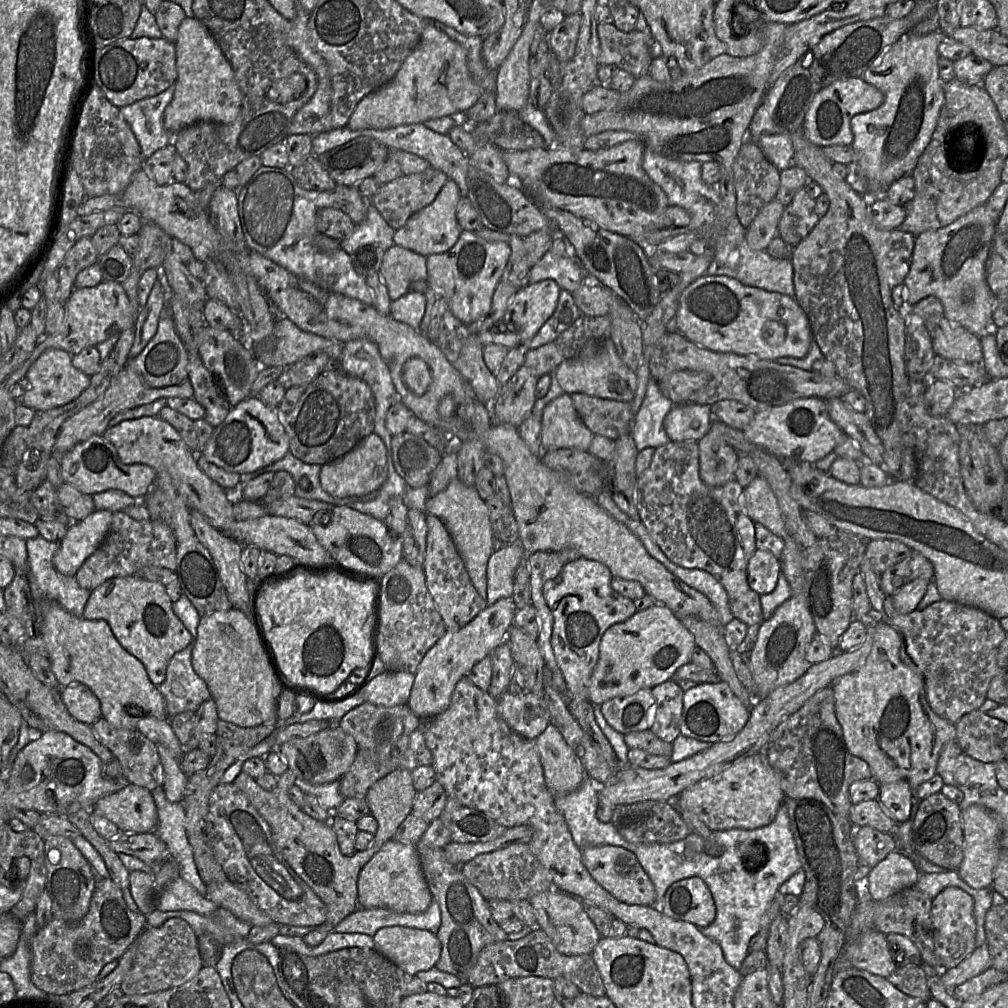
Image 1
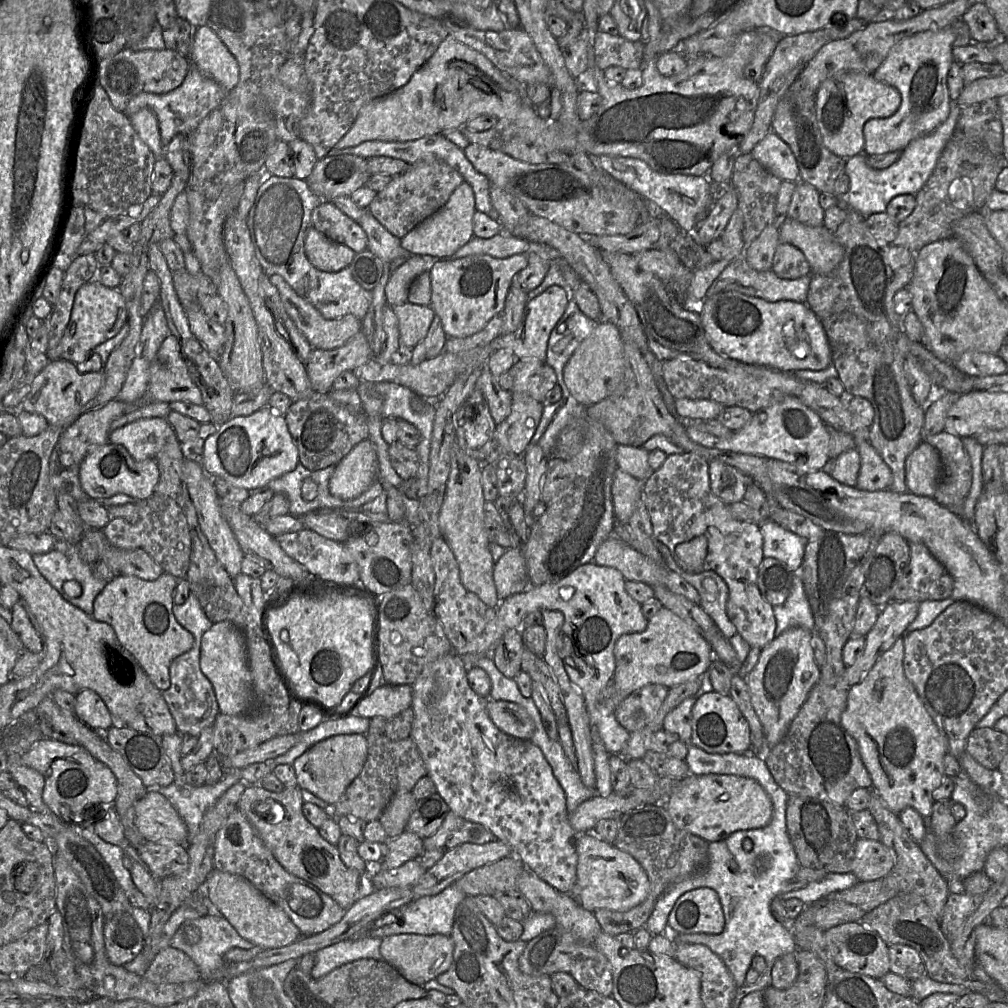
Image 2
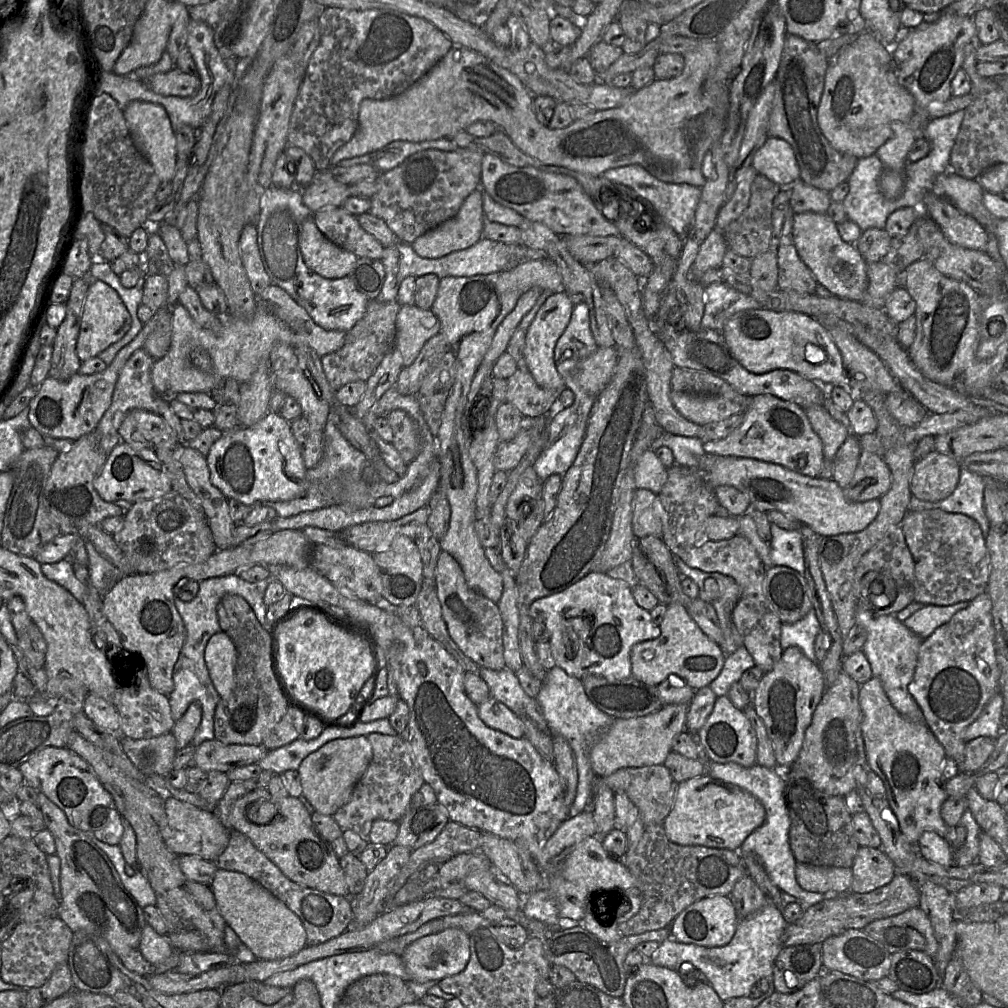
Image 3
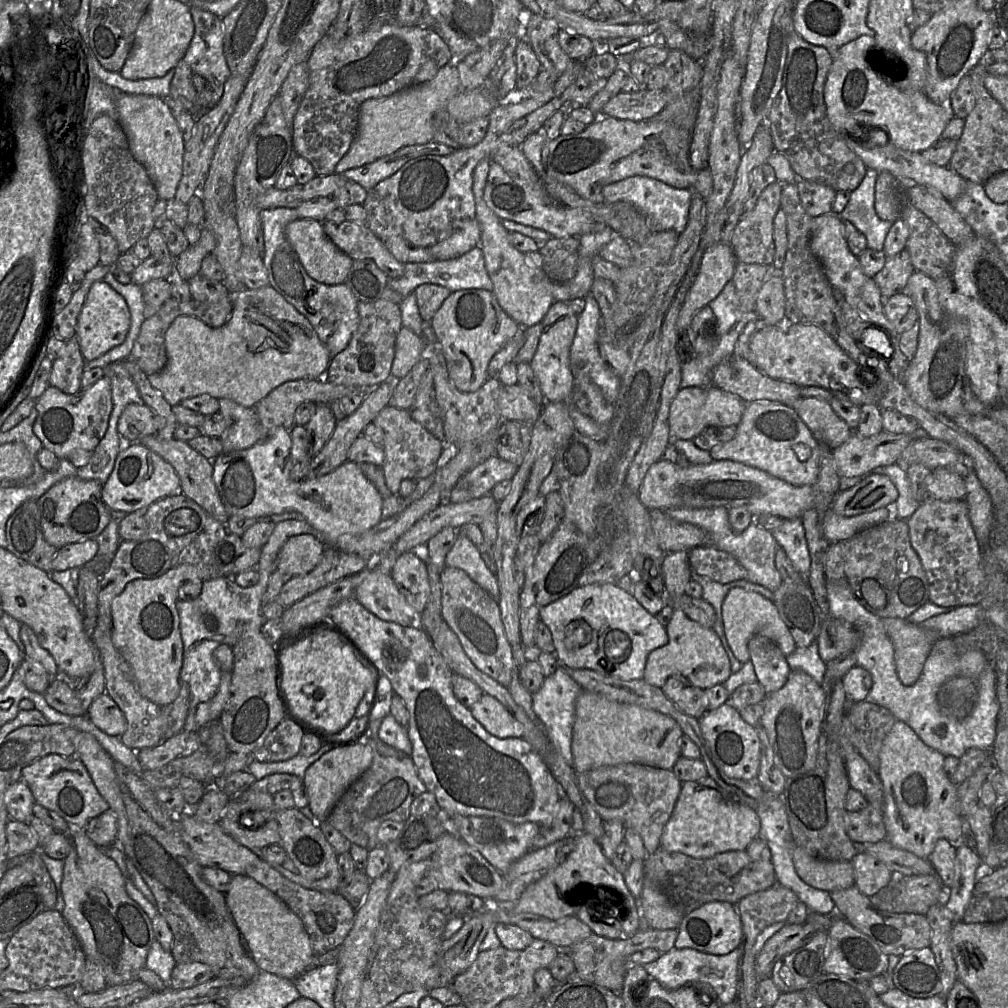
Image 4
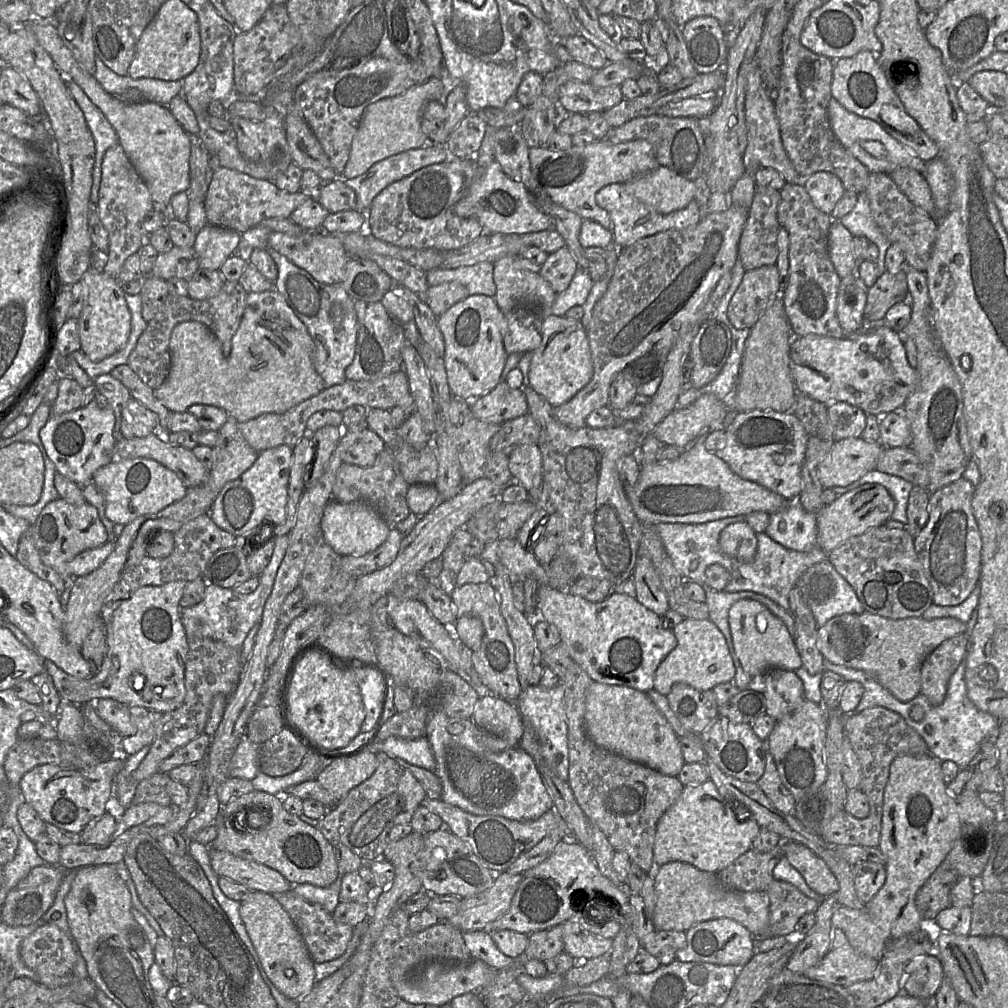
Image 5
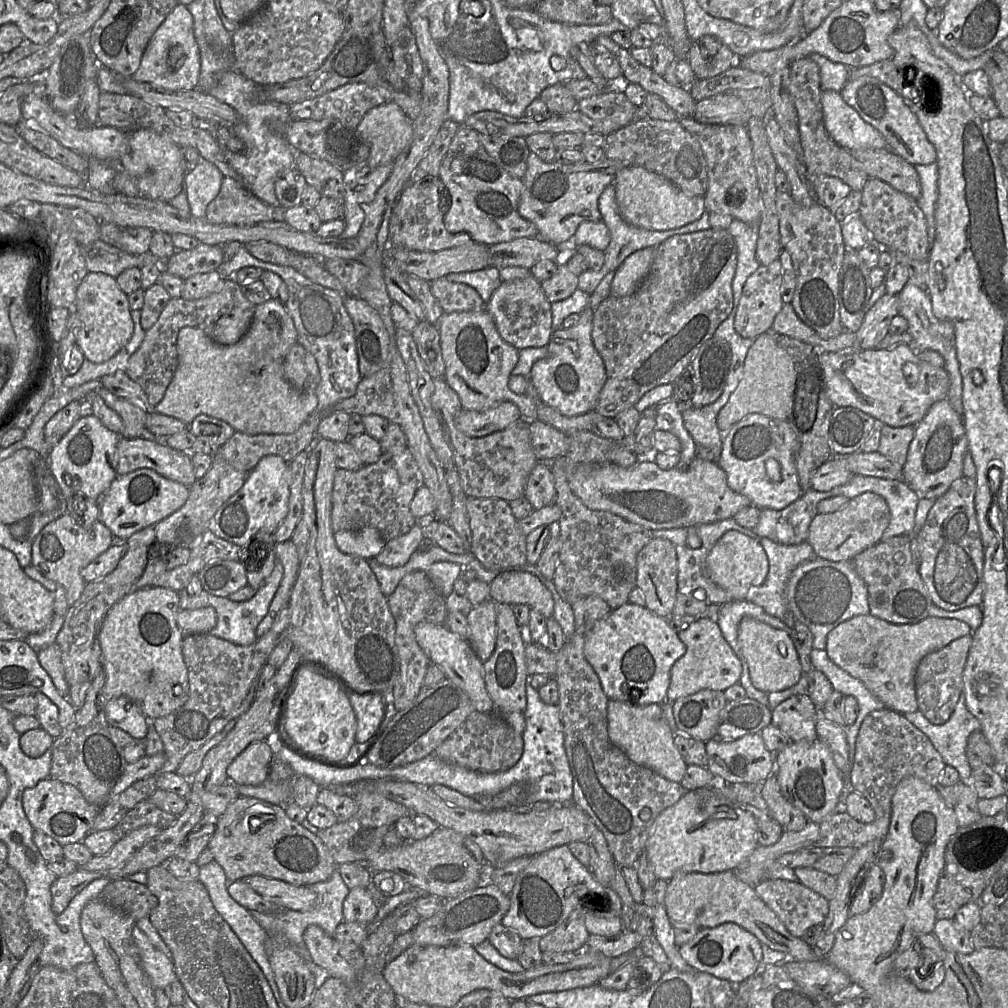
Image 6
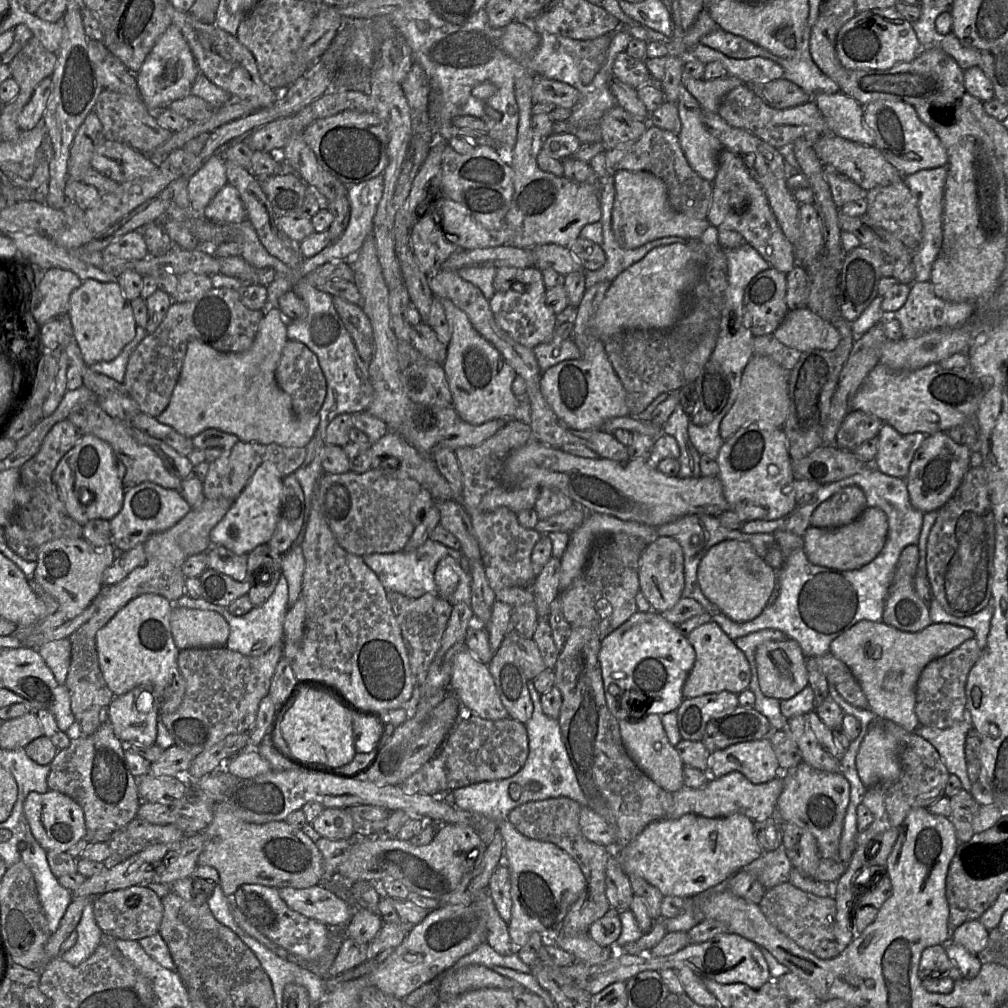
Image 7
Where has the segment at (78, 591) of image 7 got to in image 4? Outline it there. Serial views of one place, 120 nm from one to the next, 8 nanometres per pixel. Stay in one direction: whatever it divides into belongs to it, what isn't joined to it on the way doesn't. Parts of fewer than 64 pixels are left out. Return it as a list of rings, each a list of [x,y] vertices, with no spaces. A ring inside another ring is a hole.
[[[71,476],[54,484],[37,500],[45,540],[57,549],[67,544],[95,540],[112,519],[112,514],[102,499],[101,491],[100,482],[83,480],[78,476]]]

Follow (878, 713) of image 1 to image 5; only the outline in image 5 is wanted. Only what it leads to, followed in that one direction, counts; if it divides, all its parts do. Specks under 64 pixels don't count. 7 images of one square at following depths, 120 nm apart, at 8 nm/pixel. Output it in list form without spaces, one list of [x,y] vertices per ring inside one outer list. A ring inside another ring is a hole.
[[[933,755],[896,757],[889,770],[884,790],[882,829],[879,848],[885,858],[886,880],[876,895],[861,909],[851,909],[839,905],[832,916],[833,928],[841,929],[851,946],[860,954],[880,961],[889,940],[909,934],[927,931],[928,921],[919,914],[915,896],[920,887],[945,860],[954,842],[962,833],[962,822],[958,814],[957,798],[947,791],[943,780],[941,763]]]

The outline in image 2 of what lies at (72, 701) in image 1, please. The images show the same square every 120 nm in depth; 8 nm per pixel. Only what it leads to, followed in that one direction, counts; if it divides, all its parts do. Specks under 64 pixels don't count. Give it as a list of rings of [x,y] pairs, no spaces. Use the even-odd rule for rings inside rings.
[[[84,689],[75,695],[75,715],[87,726],[100,732],[105,732],[114,725],[107,705],[91,689]]]

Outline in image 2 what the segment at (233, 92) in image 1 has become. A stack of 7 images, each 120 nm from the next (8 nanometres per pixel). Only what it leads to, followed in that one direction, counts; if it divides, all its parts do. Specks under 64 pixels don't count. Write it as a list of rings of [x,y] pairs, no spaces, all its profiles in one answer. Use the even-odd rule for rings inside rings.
[[[207,25],[196,28],[189,60],[201,73],[226,91],[239,82],[239,65],[229,49]]]

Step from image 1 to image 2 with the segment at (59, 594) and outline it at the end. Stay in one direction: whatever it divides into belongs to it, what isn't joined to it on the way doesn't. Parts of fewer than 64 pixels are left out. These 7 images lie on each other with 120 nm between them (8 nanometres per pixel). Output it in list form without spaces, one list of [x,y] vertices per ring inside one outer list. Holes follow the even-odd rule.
[[[78,545],[70,546],[65,553],[53,549],[45,554],[34,554],[32,558],[40,574],[65,600],[92,617],[94,601],[109,582],[94,575],[92,565],[81,559]],[[67,580],[81,585],[80,596],[70,597],[65,593],[63,585]]]

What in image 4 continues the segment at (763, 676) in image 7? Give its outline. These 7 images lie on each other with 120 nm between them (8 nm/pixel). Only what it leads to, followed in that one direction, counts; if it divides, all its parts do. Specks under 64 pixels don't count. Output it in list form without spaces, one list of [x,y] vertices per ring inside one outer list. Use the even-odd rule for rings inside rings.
[[[737,587],[730,589],[723,601],[722,615],[728,644],[741,663],[750,660],[748,643],[755,634],[766,636],[774,641],[785,656],[793,653],[797,647],[777,607],[772,601],[759,593]]]

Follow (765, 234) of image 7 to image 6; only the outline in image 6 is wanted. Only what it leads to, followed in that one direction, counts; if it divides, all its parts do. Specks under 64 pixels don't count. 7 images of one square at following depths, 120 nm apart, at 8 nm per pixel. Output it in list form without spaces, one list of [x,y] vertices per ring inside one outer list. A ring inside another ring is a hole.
[[[681,118],[682,126],[699,141],[707,162],[706,211],[726,214],[733,219],[757,225],[763,202],[753,163],[752,140],[745,125],[710,124],[695,118]]]

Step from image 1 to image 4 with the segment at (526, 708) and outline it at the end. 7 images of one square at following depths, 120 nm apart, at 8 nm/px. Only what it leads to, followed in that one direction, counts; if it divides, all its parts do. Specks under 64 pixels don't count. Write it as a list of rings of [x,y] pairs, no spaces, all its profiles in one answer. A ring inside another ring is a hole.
[[[483,693],[471,712],[485,729],[499,738],[522,738],[524,727],[495,697]]]

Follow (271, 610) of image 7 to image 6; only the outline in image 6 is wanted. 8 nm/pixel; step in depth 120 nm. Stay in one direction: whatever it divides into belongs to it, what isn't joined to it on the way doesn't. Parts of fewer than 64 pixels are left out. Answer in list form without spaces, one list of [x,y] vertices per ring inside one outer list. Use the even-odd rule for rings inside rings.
[[[275,559],[274,569],[266,582],[256,591],[253,598],[248,601],[236,602],[229,597],[219,597],[202,591],[199,595],[189,596],[182,590],[179,592],[180,610],[194,610],[205,607],[213,607],[217,613],[216,626],[210,630],[210,634],[220,639],[240,646],[249,646],[258,639],[256,628],[269,611],[270,604],[279,589],[283,578],[283,566]]]

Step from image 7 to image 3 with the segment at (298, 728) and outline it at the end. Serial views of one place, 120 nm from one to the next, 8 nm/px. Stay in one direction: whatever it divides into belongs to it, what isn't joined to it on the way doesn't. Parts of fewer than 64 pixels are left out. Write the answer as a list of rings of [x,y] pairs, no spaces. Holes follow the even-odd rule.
[[[301,610],[280,625],[276,637],[280,677],[294,702],[329,722],[338,722],[352,705],[354,707],[362,686],[372,675],[373,659],[367,642],[337,628],[323,616],[310,610]]]

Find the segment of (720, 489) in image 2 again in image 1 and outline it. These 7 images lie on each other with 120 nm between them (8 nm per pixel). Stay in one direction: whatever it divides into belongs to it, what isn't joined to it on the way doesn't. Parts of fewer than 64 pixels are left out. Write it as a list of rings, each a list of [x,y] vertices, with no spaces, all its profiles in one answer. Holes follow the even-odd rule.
[[[712,415],[709,431],[697,443],[699,447],[699,474],[701,480],[708,486],[721,486],[735,478],[738,453],[726,441],[724,431],[728,425],[716,420]]]

